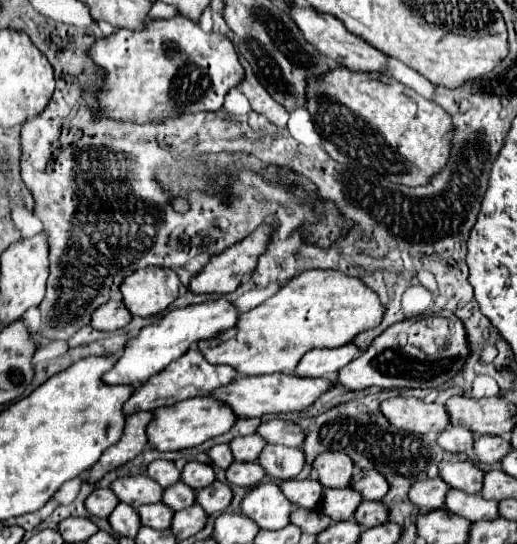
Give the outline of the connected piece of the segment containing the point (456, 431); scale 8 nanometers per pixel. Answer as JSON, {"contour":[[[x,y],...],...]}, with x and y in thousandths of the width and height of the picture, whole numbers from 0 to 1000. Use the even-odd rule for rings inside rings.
{"contour":[[[868,783],[861,787],[849,805],[845,805],[845,816],[865,827],[865,831],[907,831],[907,824],[915,820],[919,813],[919,798],[911,790],[899,790],[899,783],[884,787],[884,783]]]}

